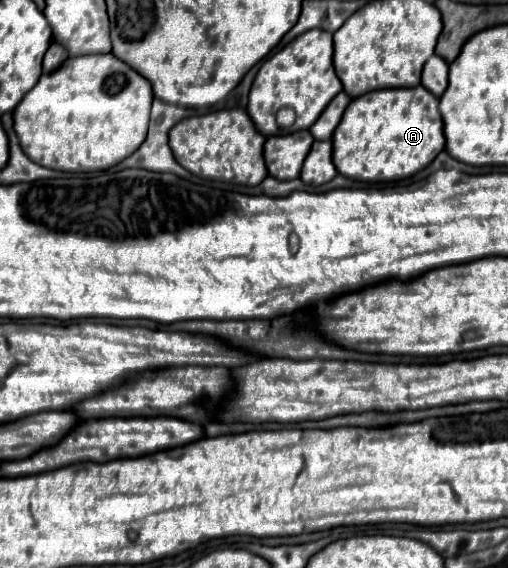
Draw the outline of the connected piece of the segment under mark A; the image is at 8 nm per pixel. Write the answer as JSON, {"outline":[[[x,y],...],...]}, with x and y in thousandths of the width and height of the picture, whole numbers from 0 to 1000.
{"outline":[[[833,150],[809,157],[746,157],[726,160],[687,181],[667,224],[656,234],[656,287],[663,301],[699,319],[770,322],[789,319],[837,298],[864,266],[876,259],[872,213],[864,202],[864,174],[852,171]]]}

